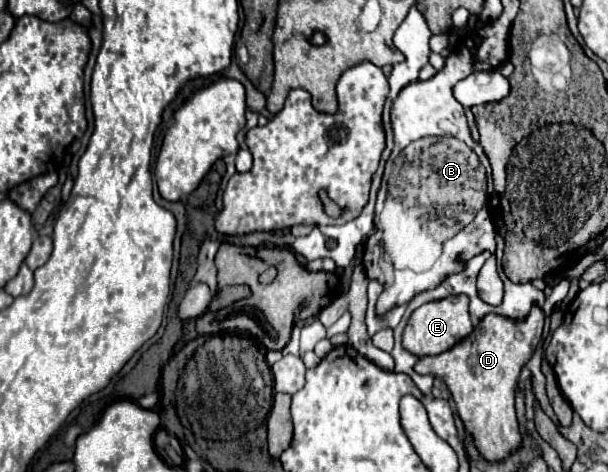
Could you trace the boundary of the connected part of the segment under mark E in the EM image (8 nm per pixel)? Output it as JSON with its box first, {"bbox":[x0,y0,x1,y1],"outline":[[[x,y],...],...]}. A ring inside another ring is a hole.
{"bbox":[403,295,473,357],"outline":[[[465,295],[447,297],[443,301],[425,303],[413,311],[403,333],[403,347],[417,357],[439,355],[445,353],[447,349],[453,349],[459,341],[463,341],[471,333],[473,333],[473,323],[469,315],[469,299]]]}

